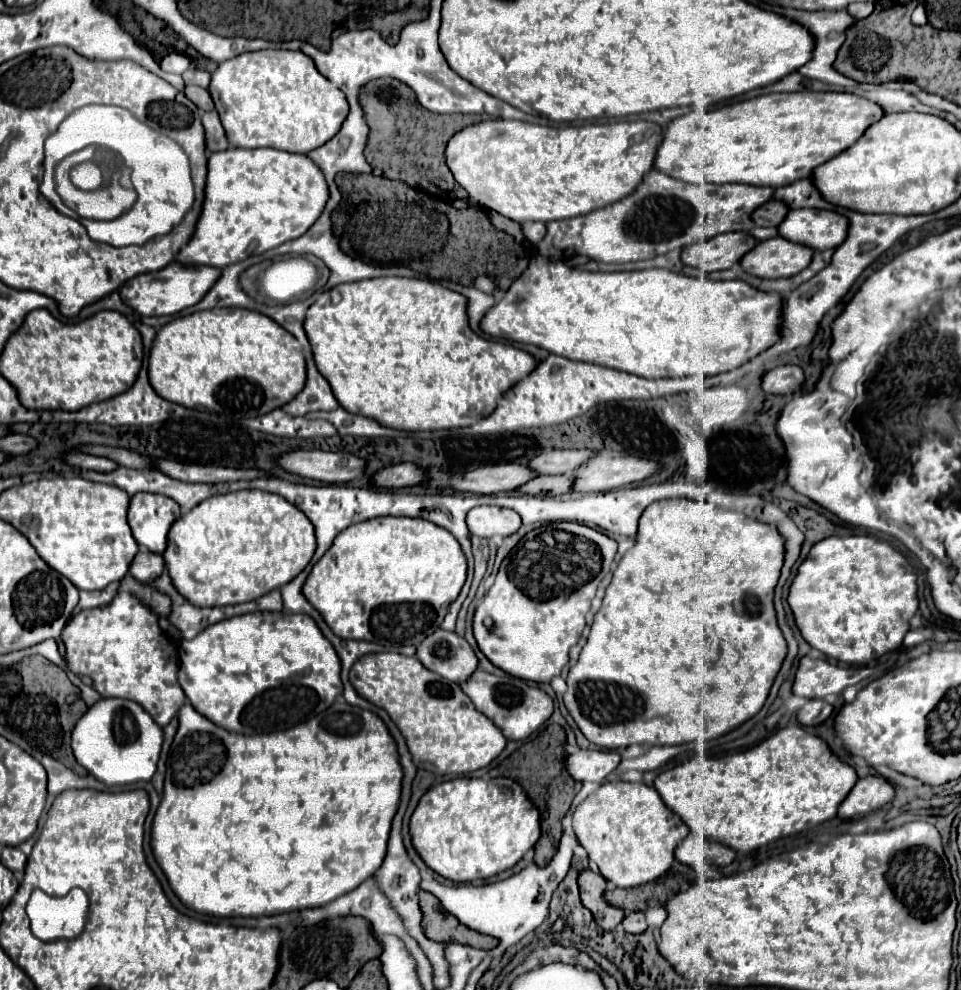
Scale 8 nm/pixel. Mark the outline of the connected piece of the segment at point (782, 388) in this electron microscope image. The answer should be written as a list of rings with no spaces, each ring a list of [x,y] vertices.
[[[779,366],[771,372],[765,374],[763,378],[763,390],[767,394],[795,394],[803,388],[803,382],[805,382],[805,376],[803,376],[803,370],[799,366]]]

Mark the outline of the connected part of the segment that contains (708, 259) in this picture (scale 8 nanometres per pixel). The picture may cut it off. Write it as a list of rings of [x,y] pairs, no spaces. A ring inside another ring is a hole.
[[[725,232],[711,240],[687,246],[681,252],[681,260],[701,272],[727,270],[735,266],[755,244],[757,240],[749,232]]]

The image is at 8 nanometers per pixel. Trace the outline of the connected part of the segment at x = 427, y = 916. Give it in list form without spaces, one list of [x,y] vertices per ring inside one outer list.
[[[421,890],[419,900],[423,910],[423,928],[431,940],[445,942],[445,944],[459,942],[459,944],[469,944],[473,948],[483,948],[483,950],[491,950],[499,944],[497,938],[463,926],[453,914],[449,914],[441,906],[441,902],[431,892]]]

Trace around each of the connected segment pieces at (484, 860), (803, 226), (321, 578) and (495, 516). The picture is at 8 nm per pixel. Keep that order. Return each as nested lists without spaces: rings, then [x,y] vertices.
[[[455,778],[431,786],[409,824],[413,846],[429,868],[453,882],[487,880],[513,868],[541,836],[541,814],[511,778]]]
[[[819,208],[791,210],[779,224],[779,236],[817,252],[837,248],[847,238],[847,216]]]
[[[383,516],[383,518],[371,518],[367,522],[359,522],[353,524],[349,528],[345,528],[333,542],[333,546],[325,552],[325,556],[313,566],[305,586],[303,586],[303,594],[305,598],[323,614],[325,622],[331,626],[331,630],[341,636],[341,638],[355,638],[355,640],[367,640],[367,642],[375,642],[387,648],[397,648],[397,646],[419,646],[431,632],[441,628],[441,622],[447,614],[449,604],[459,596],[463,584],[467,578],[467,558],[463,554],[463,550],[459,548],[459,542],[455,540],[455,536],[451,536],[451,532],[447,532],[445,528],[439,528],[437,524],[431,524],[423,518],[397,518],[397,516]]]
[[[477,506],[467,514],[467,526],[471,534],[481,538],[511,536],[521,528],[521,516],[511,508]]]

